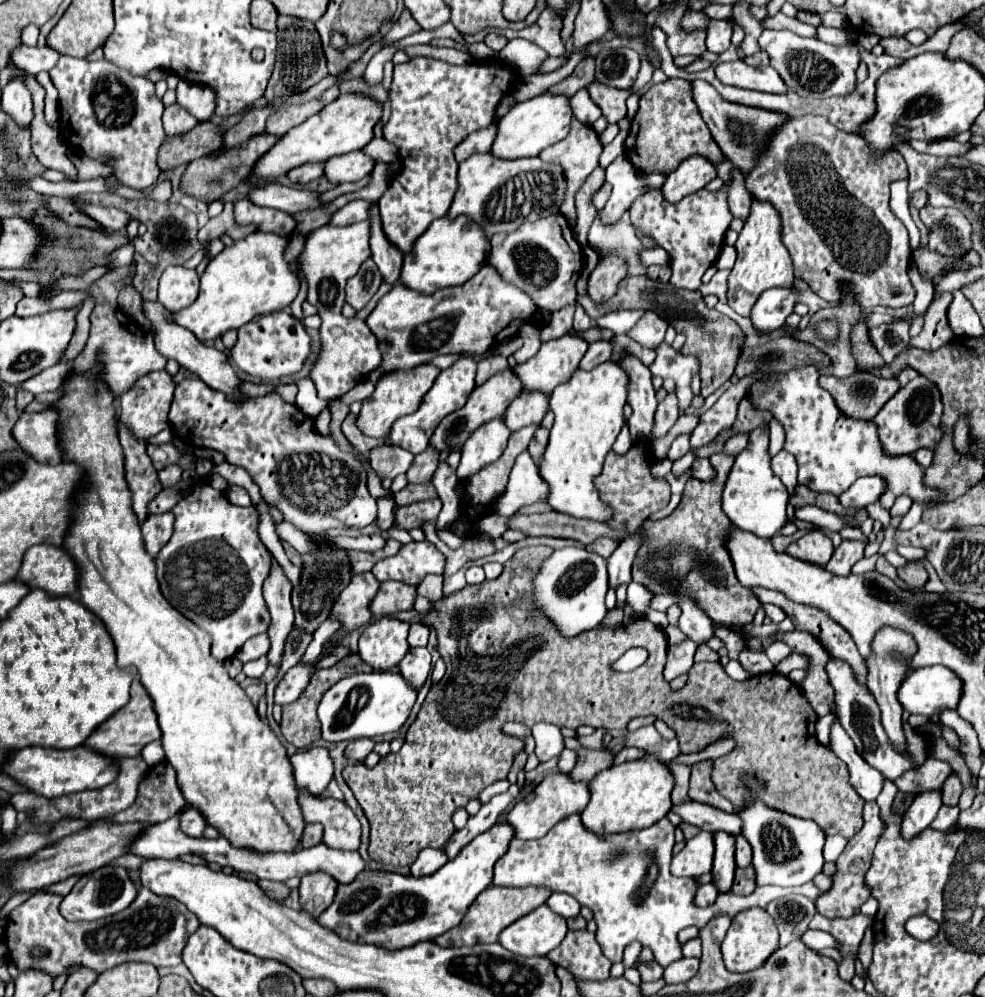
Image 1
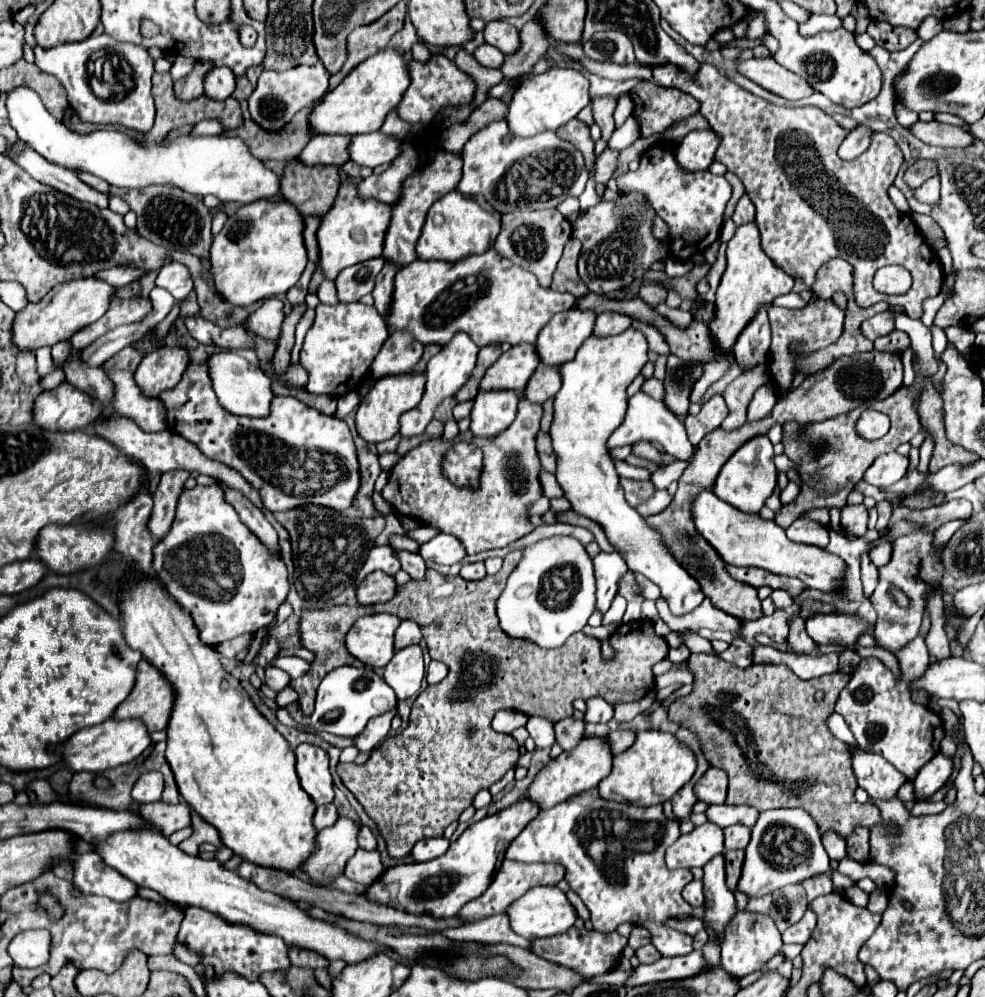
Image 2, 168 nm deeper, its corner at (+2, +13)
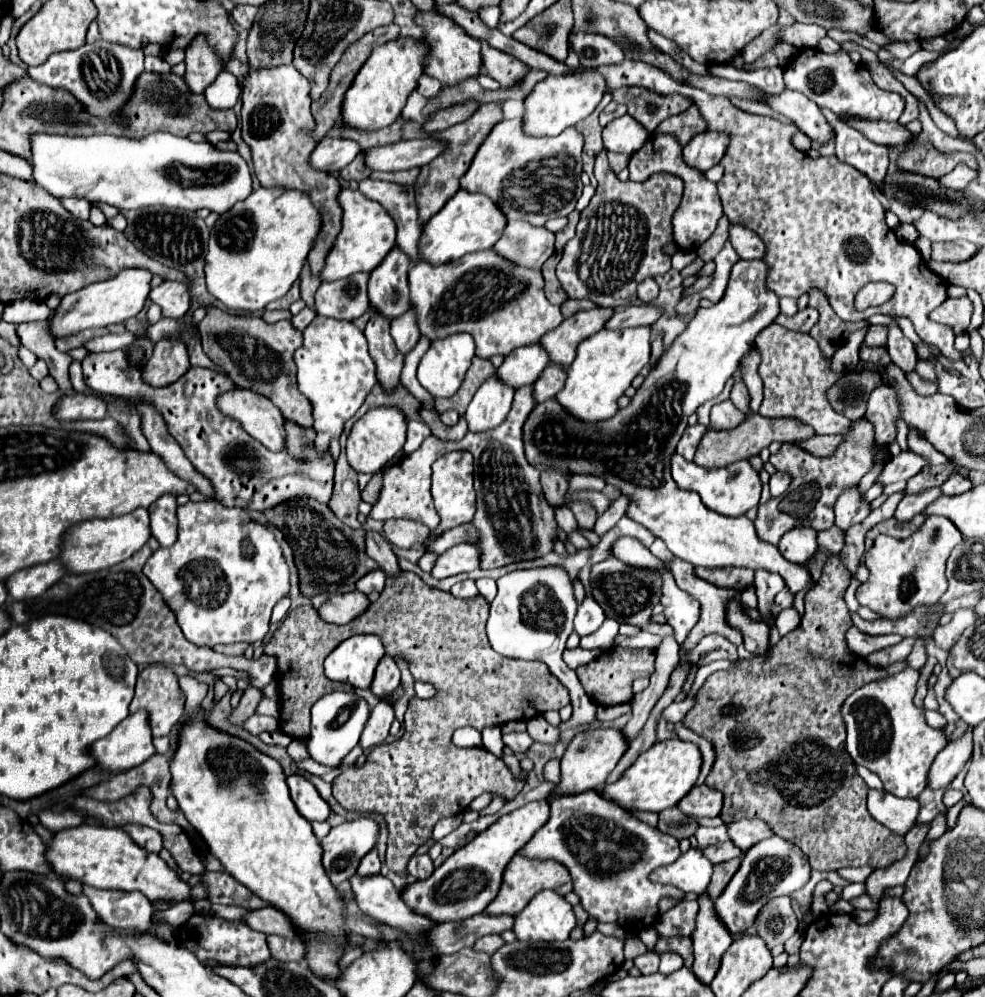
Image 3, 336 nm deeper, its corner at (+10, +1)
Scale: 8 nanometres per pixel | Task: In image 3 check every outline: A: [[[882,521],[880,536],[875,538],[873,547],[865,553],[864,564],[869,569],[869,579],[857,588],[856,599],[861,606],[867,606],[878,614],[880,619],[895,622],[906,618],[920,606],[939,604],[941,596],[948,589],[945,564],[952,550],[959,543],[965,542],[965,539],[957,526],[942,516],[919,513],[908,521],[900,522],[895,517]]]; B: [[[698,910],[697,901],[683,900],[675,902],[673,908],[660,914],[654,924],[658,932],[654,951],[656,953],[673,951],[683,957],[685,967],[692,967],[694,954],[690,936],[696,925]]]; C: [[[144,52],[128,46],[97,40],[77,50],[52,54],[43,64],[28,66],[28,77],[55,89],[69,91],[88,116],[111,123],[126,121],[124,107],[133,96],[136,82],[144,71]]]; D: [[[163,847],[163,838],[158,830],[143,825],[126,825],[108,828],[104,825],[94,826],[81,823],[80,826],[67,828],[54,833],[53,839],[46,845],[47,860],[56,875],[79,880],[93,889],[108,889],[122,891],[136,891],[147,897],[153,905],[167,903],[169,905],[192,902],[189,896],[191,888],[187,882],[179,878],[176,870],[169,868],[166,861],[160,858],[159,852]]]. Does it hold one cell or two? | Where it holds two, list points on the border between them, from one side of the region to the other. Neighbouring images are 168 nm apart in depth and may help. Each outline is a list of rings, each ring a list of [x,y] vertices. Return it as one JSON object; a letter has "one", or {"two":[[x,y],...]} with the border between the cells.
{"A":{"two":[[928,516],[907,537],[898,538],[885,533],[881,534]]},"B":{"two":[[658,937],[674,936],[689,937]]},"C":"one","D":{"two":[[121,829],[147,852],[158,853]]}}

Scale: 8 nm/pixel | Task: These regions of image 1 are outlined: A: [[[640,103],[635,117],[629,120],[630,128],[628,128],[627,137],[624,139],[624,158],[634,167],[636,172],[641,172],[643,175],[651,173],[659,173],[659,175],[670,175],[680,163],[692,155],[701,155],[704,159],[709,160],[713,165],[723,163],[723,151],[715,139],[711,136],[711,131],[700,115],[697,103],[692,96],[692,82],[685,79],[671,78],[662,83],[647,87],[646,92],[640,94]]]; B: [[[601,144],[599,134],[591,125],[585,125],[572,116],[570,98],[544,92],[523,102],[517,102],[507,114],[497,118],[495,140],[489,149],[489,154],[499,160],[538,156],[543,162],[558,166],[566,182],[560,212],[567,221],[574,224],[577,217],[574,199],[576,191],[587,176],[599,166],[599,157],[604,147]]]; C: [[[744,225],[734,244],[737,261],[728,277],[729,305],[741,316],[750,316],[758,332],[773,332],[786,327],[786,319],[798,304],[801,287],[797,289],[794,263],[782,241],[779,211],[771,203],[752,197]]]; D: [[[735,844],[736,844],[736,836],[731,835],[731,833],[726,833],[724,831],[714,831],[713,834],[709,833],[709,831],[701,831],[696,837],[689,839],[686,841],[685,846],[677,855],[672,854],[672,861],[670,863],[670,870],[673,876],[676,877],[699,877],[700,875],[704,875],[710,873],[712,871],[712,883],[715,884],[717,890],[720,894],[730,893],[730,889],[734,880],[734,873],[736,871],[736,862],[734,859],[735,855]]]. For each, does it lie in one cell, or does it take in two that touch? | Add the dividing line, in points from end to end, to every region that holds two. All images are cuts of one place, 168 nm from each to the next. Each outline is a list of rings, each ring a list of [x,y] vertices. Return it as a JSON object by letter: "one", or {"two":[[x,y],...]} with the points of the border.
{"A":"one","B":{"two":[[572,116],[569,121],[568,133],[557,142],[546,146],[537,155]]},"C":{"two":[[795,283],[791,283],[788,286],[767,288],[754,301],[749,311],[750,315]]},"D":{"two":[[712,834],[713,852],[712,870]]}}

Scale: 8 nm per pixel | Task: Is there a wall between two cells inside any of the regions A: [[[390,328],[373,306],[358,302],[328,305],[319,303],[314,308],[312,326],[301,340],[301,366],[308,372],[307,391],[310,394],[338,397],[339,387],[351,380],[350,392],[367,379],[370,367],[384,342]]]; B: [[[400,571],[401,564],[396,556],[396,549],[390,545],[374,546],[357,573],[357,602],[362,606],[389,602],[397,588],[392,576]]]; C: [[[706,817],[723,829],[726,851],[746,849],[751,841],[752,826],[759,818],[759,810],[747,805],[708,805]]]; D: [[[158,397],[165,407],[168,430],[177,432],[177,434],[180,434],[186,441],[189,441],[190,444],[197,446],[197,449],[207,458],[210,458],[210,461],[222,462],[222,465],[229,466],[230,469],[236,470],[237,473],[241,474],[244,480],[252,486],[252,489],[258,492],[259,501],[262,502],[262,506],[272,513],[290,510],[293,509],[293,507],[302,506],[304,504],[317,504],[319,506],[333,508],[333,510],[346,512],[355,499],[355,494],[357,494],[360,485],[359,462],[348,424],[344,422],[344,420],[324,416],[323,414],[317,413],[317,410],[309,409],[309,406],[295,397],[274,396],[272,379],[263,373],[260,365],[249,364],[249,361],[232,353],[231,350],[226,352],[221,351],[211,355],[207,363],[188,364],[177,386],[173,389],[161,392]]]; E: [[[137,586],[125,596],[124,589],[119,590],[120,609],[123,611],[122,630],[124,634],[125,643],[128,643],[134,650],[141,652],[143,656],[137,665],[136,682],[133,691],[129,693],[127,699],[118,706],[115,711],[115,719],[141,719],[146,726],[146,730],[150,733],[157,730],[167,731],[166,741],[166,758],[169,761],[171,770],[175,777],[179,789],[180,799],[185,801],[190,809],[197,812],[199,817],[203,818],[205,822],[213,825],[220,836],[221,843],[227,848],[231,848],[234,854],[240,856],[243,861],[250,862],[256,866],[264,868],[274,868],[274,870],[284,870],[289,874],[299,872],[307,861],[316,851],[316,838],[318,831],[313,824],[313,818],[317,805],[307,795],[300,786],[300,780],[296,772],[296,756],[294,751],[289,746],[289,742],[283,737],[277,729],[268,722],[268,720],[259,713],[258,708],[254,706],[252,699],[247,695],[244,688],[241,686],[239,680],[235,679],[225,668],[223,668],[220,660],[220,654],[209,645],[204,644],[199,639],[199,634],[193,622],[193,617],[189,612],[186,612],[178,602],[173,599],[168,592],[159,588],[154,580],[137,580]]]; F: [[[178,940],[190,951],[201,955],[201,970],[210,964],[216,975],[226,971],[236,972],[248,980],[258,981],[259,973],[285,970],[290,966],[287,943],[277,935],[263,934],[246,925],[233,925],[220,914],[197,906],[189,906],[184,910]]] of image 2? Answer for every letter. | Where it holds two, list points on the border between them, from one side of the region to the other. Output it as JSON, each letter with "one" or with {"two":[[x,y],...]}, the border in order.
{"A":"one","B":{"two":[[391,577],[387,573],[375,570],[356,584]]},"C":{"two":[[722,828],[734,824],[741,824],[751,828]]},"D":{"two":[[207,362],[214,394],[229,412],[265,417],[271,413],[274,396]]},"E":{"two":[[143,657],[162,674],[170,683],[175,693],[166,729]]},"F":"one"}

